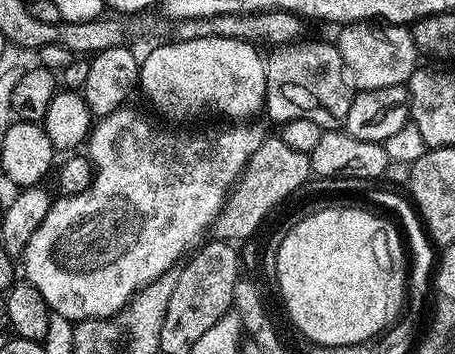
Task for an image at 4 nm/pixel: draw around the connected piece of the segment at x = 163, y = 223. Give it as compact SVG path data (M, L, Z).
M129 110L111 113L96 124L87 140L87 155L95 168L93 186L78 195L54 198L47 217L43 217L39 229L31 233L31 241L27 241L23 252L24 278L43 293L50 312L65 319L111 317L141 288L170 270L173 262L180 260L212 224L225 203L225 196L263 138L262 132L252 131L249 125L237 125L234 131L223 132L214 143L184 139L152 127L139 112Z

